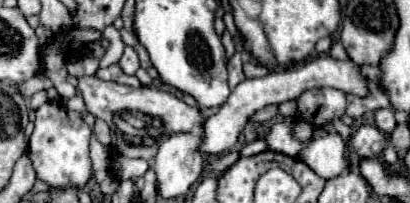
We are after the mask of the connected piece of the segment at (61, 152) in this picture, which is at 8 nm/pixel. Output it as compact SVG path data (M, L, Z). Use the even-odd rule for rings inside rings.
M45 102L35 110L35 130L29 142L29 158L37 172L37 178L51 186L83 186L93 176L89 160L89 138L91 128L85 124L81 114L67 110L59 102Z

